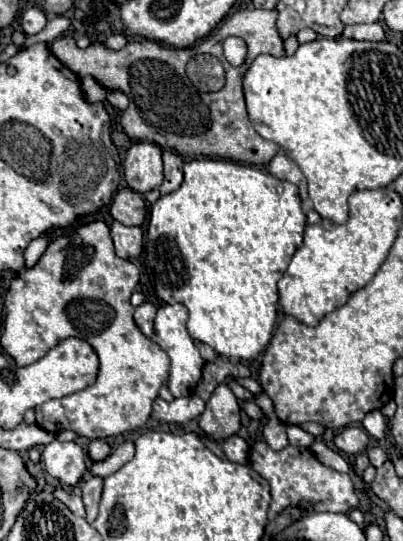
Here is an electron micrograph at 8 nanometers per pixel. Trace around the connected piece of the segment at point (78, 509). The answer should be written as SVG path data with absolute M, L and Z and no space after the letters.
M56 489L56 491L54 491L54 497L60 499L64 505L68 505L68 509L70 509L74 515L80 515L80 517L86 515L86 509L84 509L84 503L82 503L80 495L68 493L68 491L64 491L64 489Z

